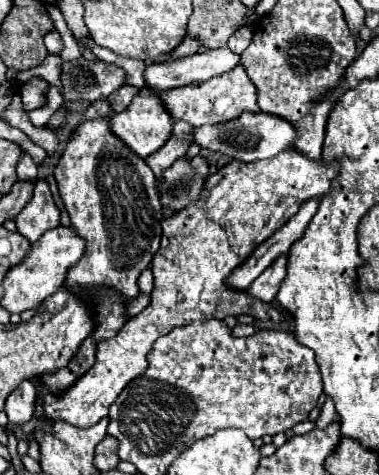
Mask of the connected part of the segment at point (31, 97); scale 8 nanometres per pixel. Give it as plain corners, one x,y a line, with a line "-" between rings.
33,78
21,84
19,90
21,90
21,100
23,100
23,110
31,112
43,106
43,98
45,98
45,92
49,90
49,84
43,78

